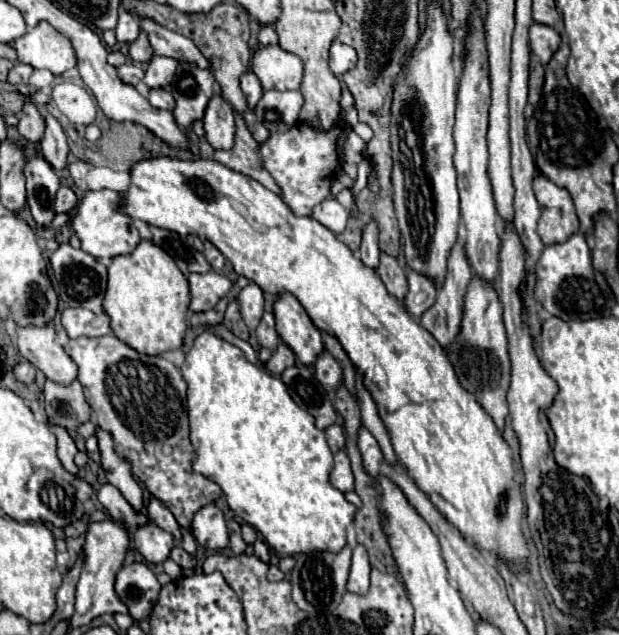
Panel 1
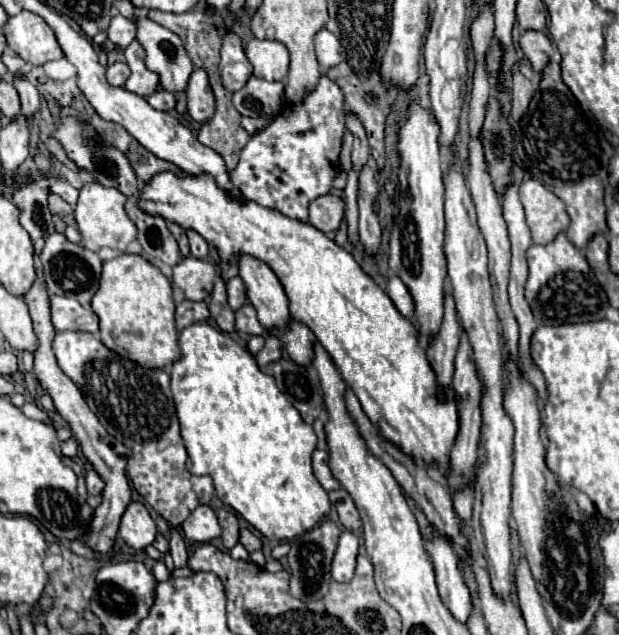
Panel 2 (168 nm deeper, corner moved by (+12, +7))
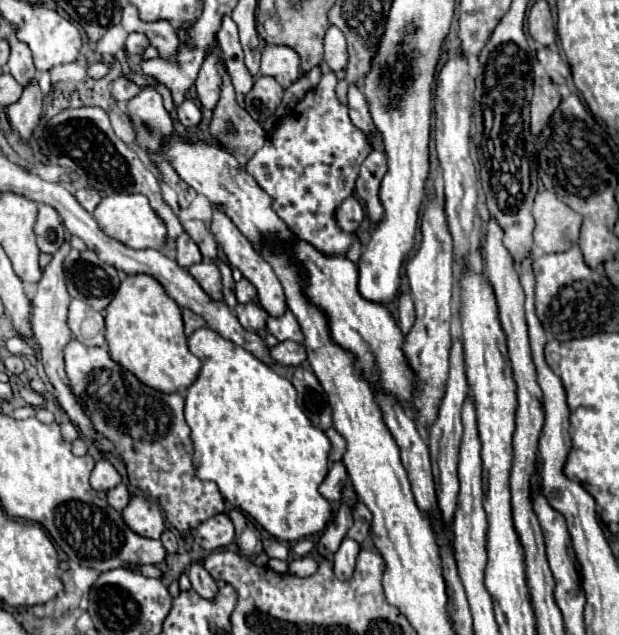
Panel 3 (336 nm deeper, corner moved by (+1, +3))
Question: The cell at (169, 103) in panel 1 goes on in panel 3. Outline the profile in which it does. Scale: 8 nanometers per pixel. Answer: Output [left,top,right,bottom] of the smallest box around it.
[177,100,201,128]

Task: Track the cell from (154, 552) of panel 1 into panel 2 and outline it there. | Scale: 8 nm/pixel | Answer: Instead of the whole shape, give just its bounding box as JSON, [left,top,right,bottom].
[120,502,158,550]

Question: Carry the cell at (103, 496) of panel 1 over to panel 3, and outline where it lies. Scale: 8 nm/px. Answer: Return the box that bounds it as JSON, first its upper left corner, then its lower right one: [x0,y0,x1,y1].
[91,458,121,492]

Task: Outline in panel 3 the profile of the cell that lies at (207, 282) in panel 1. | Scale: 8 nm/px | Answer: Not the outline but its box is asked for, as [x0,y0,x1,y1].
[189,262,223,300]

